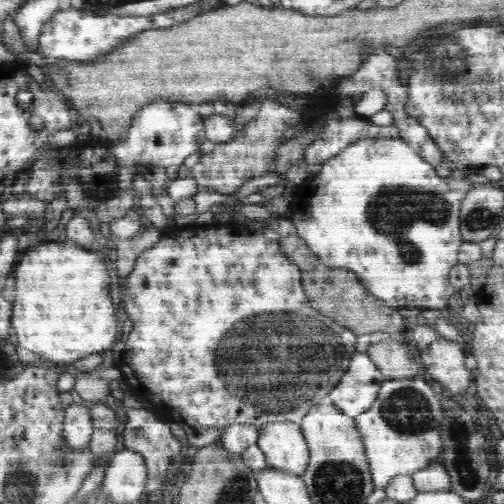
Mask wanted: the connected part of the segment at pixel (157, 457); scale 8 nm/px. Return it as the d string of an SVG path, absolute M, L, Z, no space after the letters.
M113 402L117 407L125 410L125 417L123 424L119 429L119 448L130 449L134 452L140 453L144 457L146 463L146 472L148 480L146 480L145 495L143 499L149 496L150 492L160 489L161 485L167 478L168 469L171 468L171 460L175 455L180 452L181 442L176 439L176 436L170 431L170 426L167 425L166 420L161 420L156 411L149 409L134 409L127 408L121 402Z

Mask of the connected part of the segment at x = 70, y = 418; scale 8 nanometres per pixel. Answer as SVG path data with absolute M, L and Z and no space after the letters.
M77 398L65 408L64 439L68 441L68 447L78 451L79 456L88 449L94 427L88 403Z

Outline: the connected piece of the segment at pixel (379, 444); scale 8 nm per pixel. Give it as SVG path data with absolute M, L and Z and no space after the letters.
M416 377L385 379L374 404L354 417L376 488L384 489L393 477L414 474L437 462L442 430L434 422L438 422L442 414L440 398L428 382Z

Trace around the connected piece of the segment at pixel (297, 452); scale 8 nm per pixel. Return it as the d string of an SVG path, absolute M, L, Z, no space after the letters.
M271 422L259 428L257 445L266 455L268 467L301 475L310 458L310 449L299 423Z

